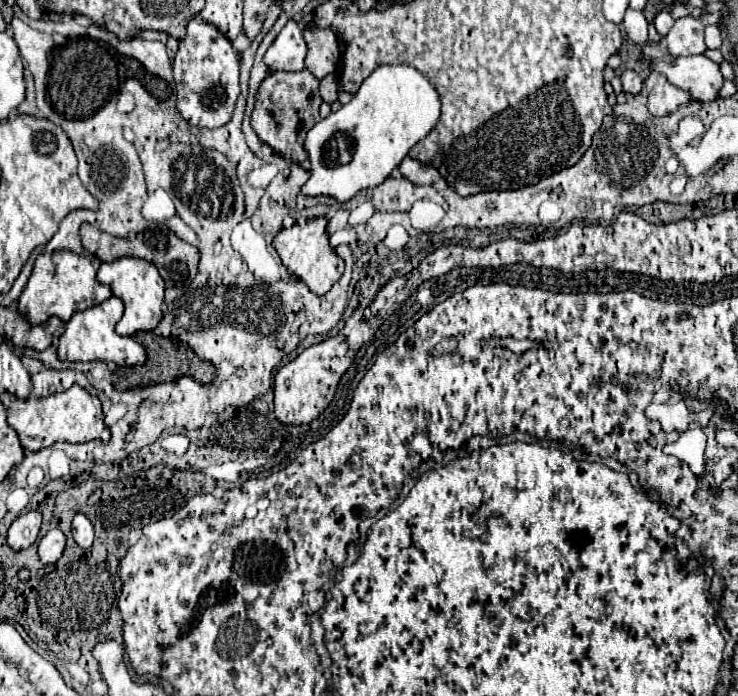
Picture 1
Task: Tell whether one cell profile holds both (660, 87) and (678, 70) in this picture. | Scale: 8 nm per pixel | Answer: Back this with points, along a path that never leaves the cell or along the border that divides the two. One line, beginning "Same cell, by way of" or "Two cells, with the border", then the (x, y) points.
Two cells, with the border (651, 69), (663, 74), (670, 84), (685, 90), (693, 99)

